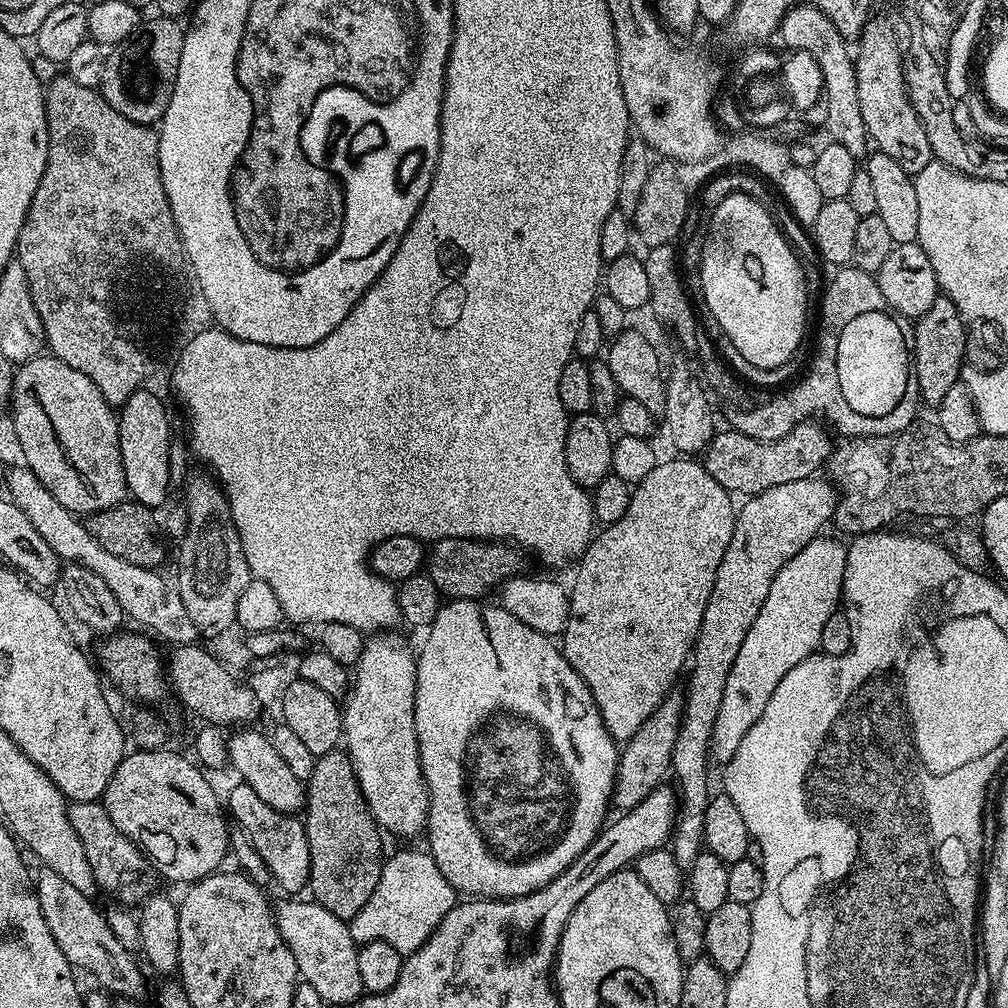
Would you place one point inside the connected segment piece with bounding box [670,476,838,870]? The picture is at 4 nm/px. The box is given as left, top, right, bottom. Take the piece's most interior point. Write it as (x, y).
(770, 528)

